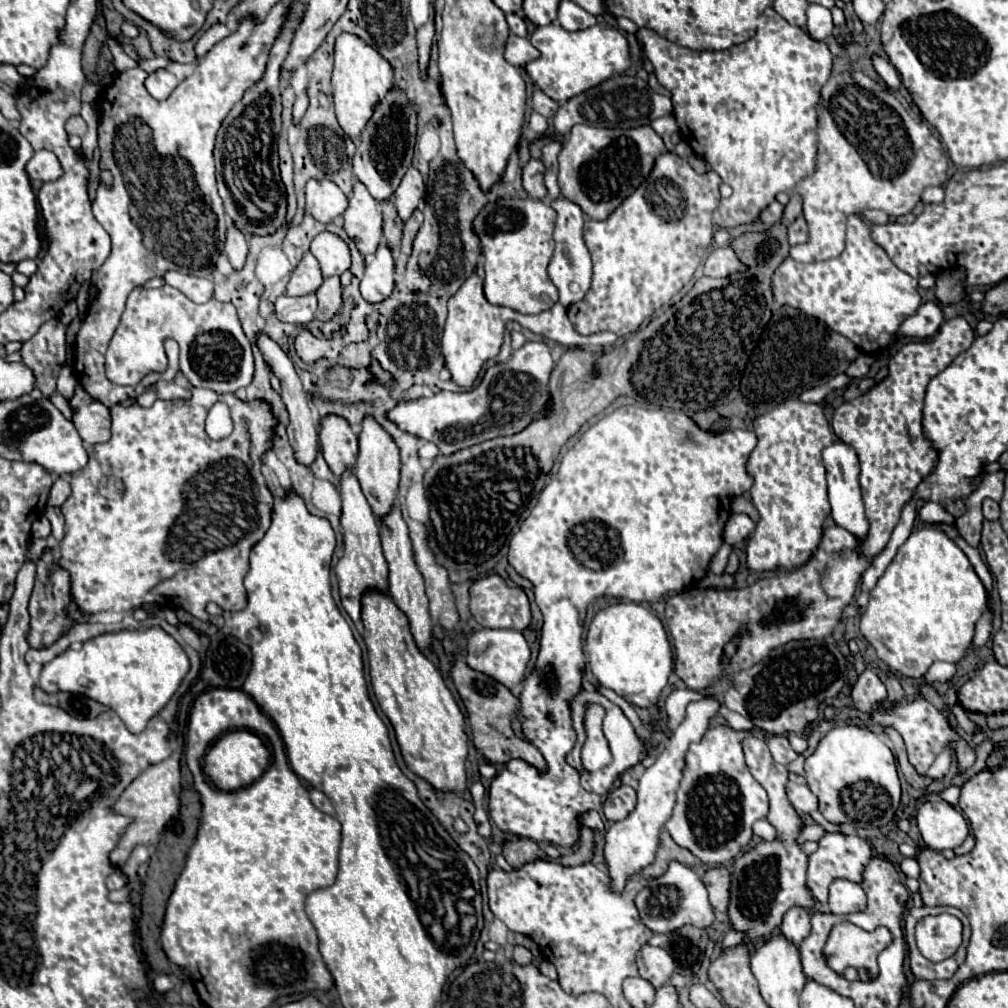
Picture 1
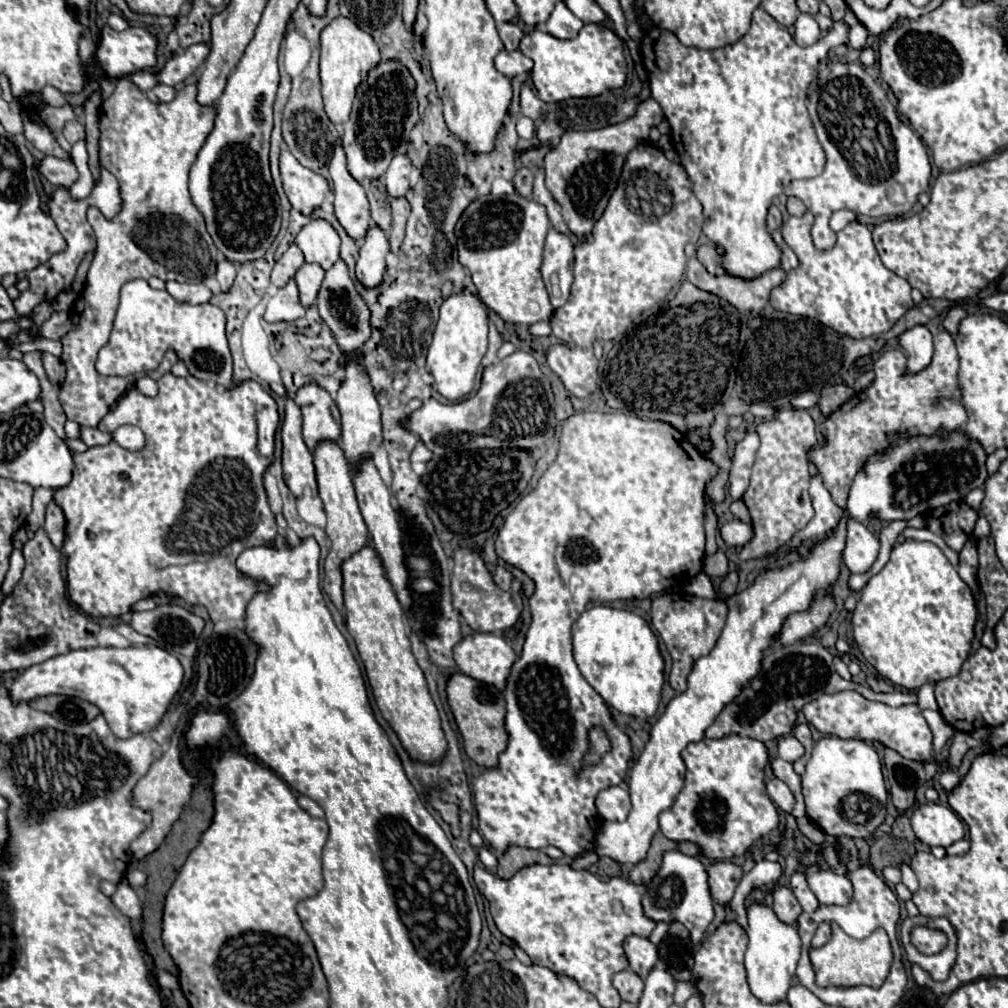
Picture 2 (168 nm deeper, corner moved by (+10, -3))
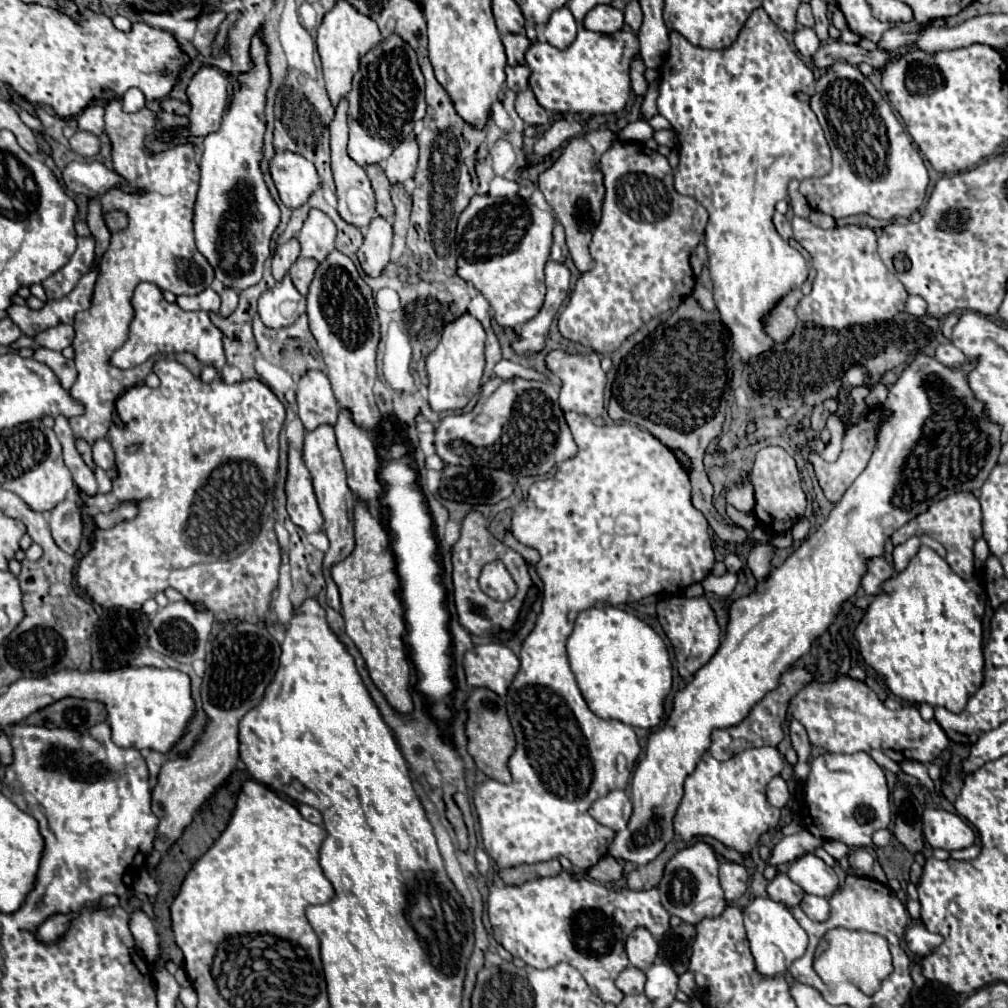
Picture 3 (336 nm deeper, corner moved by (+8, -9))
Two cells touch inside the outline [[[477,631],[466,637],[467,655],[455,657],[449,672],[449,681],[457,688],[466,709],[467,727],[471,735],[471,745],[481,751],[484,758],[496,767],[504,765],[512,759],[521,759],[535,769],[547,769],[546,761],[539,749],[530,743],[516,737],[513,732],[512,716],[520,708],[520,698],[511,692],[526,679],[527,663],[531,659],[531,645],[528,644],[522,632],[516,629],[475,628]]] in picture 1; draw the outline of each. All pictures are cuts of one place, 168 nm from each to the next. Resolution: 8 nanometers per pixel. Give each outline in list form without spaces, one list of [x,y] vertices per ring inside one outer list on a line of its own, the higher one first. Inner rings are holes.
[[[475,628],[477,631],[466,637],[466,646],[464,651],[467,650],[467,655],[464,654],[463,658],[467,662],[467,665],[479,671],[485,675],[489,675],[495,681],[499,681],[502,685],[509,688],[509,690],[515,688],[526,679],[527,663],[531,659],[531,645],[528,644],[522,632],[516,631],[516,629],[500,628]]]
[[[463,656],[455,657],[452,662],[452,668],[449,672],[449,681],[457,688],[457,692],[461,695],[463,705],[466,709],[467,727],[469,735],[471,735],[471,745],[481,751],[484,758],[496,767],[504,765],[512,759],[521,759],[526,761],[528,765],[535,766],[535,769],[544,771],[547,769],[546,761],[539,749],[530,743],[529,740],[523,740],[516,737],[513,732],[512,716],[514,712],[520,708],[520,698],[516,698],[514,694],[499,683],[479,671],[471,669]]]

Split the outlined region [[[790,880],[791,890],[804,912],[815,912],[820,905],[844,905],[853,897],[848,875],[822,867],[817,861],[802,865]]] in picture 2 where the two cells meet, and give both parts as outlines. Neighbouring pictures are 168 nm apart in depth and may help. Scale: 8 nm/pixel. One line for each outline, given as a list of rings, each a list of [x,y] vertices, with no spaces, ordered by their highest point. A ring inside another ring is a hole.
[[[817,861],[802,865],[800,871],[805,874],[807,885],[820,905],[844,905],[851,901],[853,885],[847,874],[838,874],[832,868],[822,867]]]
[[[799,870],[792,874],[790,880],[791,890],[793,890],[797,901],[801,904],[802,911],[815,912],[815,910],[819,909],[819,900],[817,900],[817,896],[811,892],[809,885],[807,885],[803,871]]]

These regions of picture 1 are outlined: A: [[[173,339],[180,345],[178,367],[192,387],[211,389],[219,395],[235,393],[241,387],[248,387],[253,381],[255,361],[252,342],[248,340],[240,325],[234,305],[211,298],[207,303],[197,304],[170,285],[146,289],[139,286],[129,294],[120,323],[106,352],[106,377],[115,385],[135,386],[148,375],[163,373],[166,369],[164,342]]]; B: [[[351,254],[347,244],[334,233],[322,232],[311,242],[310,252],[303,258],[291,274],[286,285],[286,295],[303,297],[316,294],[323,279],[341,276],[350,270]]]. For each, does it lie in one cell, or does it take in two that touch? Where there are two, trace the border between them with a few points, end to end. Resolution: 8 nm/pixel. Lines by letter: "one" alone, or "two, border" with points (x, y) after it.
A: one
B: two, border (309, 252), (319, 263), (323, 278)

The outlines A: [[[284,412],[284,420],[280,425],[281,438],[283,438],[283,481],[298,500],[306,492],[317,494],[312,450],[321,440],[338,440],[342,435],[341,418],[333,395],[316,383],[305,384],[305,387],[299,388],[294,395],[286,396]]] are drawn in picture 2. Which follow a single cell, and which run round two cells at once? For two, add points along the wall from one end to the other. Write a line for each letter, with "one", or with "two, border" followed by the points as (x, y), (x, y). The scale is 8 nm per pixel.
A: two, border (292, 395), (294, 403), (300, 410), (302, 440), (311, 451)

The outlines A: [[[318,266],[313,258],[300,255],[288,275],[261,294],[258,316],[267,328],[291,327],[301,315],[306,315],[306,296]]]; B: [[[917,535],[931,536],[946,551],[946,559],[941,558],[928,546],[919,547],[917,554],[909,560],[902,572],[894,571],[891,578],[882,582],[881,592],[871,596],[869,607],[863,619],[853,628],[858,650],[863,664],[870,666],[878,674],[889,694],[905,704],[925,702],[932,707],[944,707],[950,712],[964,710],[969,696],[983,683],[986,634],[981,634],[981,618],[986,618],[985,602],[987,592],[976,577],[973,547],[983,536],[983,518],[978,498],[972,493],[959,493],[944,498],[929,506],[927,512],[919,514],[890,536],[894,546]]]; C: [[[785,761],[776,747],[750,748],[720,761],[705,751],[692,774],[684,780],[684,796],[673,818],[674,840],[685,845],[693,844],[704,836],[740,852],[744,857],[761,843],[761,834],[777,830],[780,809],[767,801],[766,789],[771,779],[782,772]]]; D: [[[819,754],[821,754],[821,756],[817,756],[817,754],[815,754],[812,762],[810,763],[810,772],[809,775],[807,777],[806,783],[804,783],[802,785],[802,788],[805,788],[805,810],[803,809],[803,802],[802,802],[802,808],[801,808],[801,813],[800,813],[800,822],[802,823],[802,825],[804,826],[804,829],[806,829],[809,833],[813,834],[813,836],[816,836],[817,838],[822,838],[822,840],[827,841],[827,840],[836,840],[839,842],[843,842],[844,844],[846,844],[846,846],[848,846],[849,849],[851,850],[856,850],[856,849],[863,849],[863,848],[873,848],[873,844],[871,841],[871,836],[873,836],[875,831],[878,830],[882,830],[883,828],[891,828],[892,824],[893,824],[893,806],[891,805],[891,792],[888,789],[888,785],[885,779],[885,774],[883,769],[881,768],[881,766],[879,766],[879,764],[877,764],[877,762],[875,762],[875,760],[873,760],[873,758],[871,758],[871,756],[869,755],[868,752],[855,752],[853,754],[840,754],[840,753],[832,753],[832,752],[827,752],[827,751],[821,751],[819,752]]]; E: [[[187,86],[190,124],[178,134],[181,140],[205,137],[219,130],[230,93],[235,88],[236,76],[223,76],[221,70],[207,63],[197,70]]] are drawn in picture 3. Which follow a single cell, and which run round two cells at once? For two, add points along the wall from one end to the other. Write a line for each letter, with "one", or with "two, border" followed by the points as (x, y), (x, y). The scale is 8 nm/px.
A: two, border (288, 275), (294, 287), (305, 296)
B: two, border (946, 559), (948, 565), (960, 577), (965, 579), (976, 577)
C: one
D: one
E: one

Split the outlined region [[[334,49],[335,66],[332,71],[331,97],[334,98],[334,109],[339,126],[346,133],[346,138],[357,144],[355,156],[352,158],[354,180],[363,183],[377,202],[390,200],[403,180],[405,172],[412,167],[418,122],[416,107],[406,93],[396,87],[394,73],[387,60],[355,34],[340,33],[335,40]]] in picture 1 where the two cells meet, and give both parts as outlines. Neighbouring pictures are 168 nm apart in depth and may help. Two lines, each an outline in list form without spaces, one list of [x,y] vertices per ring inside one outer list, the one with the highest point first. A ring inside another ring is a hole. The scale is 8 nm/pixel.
[[[340,33],[335,40],[334,49],[335,66],[332,71],[331,97],[334,98],[337,122],[346,133],[346,138],[358,144],[360,133],[367,127],[376,105],[379,105],[396,86],[394,73],[387,60],[355,34]]]
[[[395,86],[383,101],[376,105],[367,127],[360,133],[360,142],[352,158],[352,172],[354,180],[363,183],[377,202],[390,200],[403,180],[405,172],[412,167],[417,115],[414,102],[401,88]]]

